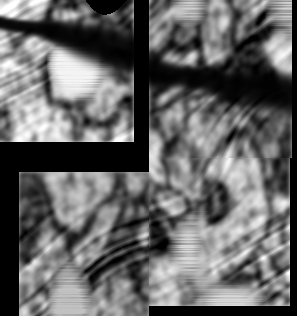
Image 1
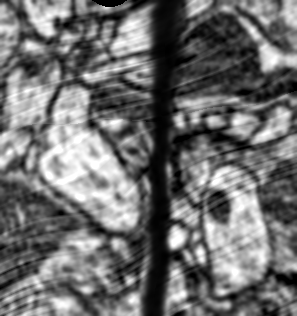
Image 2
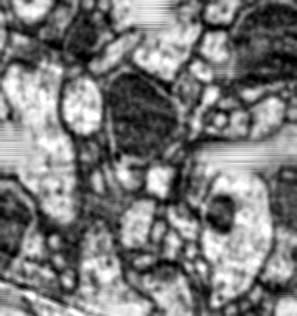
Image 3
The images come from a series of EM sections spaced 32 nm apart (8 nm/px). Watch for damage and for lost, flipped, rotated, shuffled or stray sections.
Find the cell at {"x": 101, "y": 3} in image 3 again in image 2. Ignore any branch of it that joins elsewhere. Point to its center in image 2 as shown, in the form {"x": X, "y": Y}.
{"x": 106, "y": 35}

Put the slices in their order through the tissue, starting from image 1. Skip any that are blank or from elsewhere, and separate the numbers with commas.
1, 2, 3

